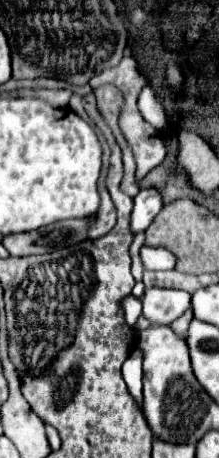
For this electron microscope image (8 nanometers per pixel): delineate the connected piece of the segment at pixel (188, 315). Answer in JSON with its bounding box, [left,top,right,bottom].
[170,310,192,336]

